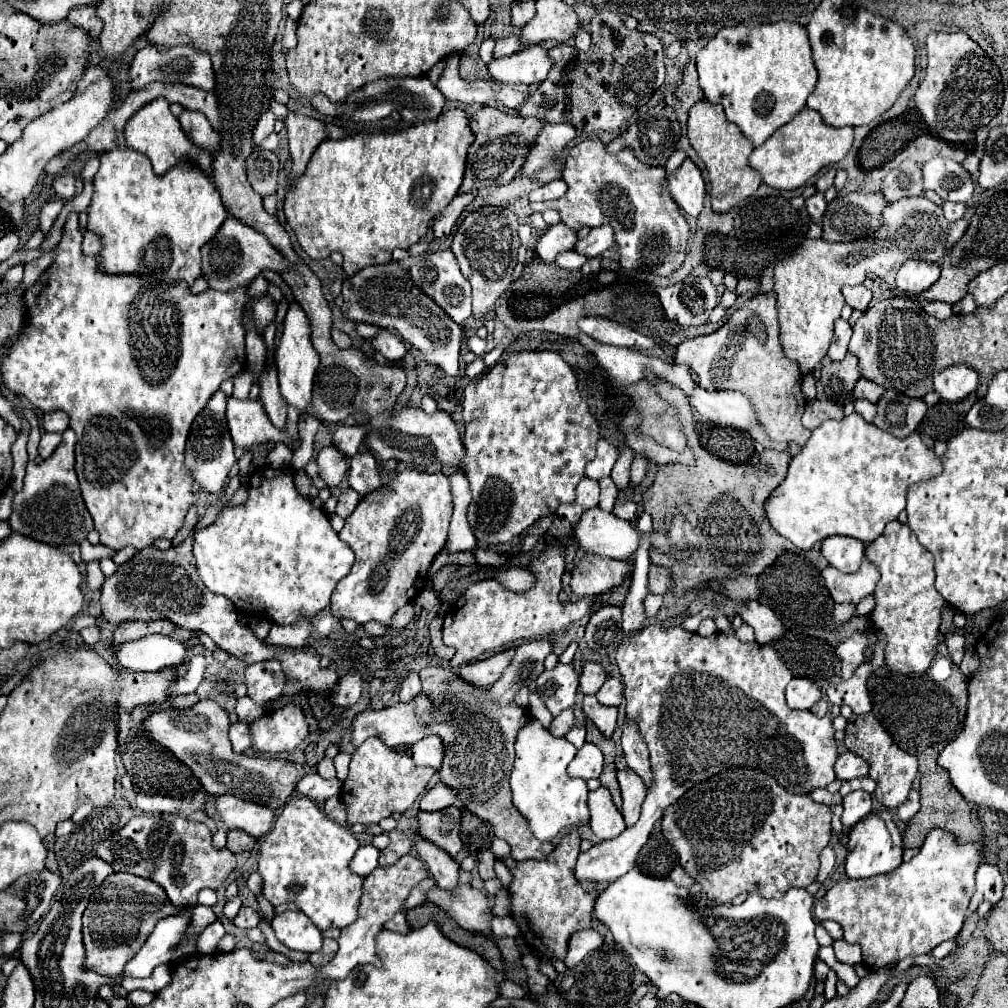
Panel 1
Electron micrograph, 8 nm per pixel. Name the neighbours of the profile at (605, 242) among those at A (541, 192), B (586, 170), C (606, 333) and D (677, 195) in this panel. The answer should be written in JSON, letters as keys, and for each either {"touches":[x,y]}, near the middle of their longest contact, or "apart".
{"A":"apart","B":{"touches":[610,228]},"C":"apart","D":"apart"}

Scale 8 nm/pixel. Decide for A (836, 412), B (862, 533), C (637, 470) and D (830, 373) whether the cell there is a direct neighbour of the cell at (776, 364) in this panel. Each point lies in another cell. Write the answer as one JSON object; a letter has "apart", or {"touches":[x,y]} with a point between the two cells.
{"A":{"touches":[801,418]},"B":{"touches":[808,438]},"C":"apart","D":"apart"}

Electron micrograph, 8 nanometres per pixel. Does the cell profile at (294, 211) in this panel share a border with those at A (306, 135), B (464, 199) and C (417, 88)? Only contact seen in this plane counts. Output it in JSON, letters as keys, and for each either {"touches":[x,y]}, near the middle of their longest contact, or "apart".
{"A":{"touches":[308,161]},"B":{"touches":[443,208]},"C":{"touches":[428,119]}}

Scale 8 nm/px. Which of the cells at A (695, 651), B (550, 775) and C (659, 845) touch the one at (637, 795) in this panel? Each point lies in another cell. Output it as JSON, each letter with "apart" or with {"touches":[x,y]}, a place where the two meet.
{"A":{"touches":[640,808]},"B":"apart","C":"apart"}

